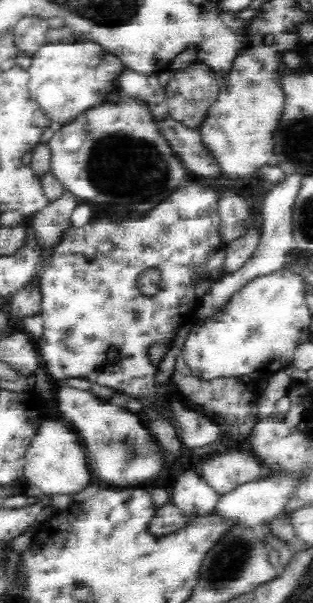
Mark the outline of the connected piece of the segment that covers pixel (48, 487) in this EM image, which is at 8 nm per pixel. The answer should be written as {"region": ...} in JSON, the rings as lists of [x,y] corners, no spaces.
{"region":[[[46,418],[39,423],[35,435],[25,454],[24,476],[28,486],[39,488],[44,494],[72,495],[84,490],[92,481],[86,454],[82,442],[77,435],[68,430],[61,420]]]}

